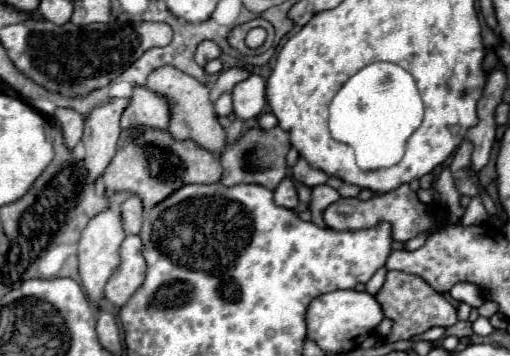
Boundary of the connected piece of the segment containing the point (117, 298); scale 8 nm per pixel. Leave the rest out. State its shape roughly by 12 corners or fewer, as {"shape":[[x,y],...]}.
{"shape":[[127,236],[105,296],[123,306],[143,284],[141,238]]}

